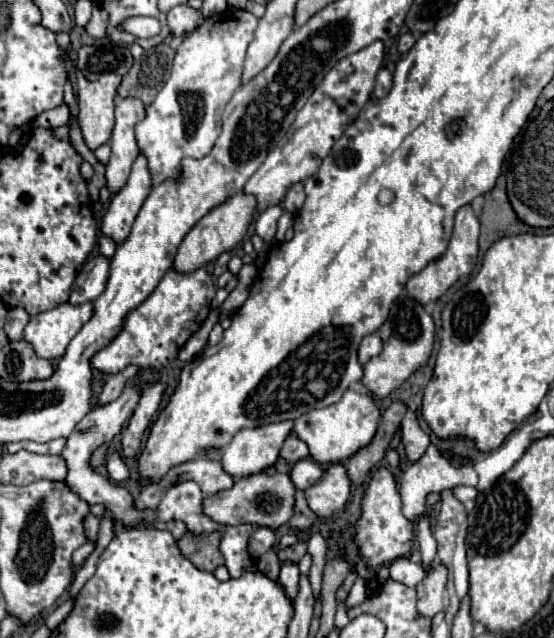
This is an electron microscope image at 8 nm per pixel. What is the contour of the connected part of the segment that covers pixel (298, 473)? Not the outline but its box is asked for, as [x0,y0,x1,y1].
[290,459,324,489]

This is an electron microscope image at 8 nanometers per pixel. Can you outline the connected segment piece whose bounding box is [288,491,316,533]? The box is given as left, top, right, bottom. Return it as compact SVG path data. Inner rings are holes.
M296 493L296 507L294 507L294 515L290 519L290 527L300 533L300 531L310 531L312 525L314 525L314 513L308 509L306 505L306 499L304 499L304 493Z

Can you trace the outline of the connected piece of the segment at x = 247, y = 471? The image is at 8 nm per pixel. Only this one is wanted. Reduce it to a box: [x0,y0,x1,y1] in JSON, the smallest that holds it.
[222,421,292,479]

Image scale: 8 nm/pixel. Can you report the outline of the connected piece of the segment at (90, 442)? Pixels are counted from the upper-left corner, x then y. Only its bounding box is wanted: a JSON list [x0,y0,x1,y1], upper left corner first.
[62,383,156,527]

